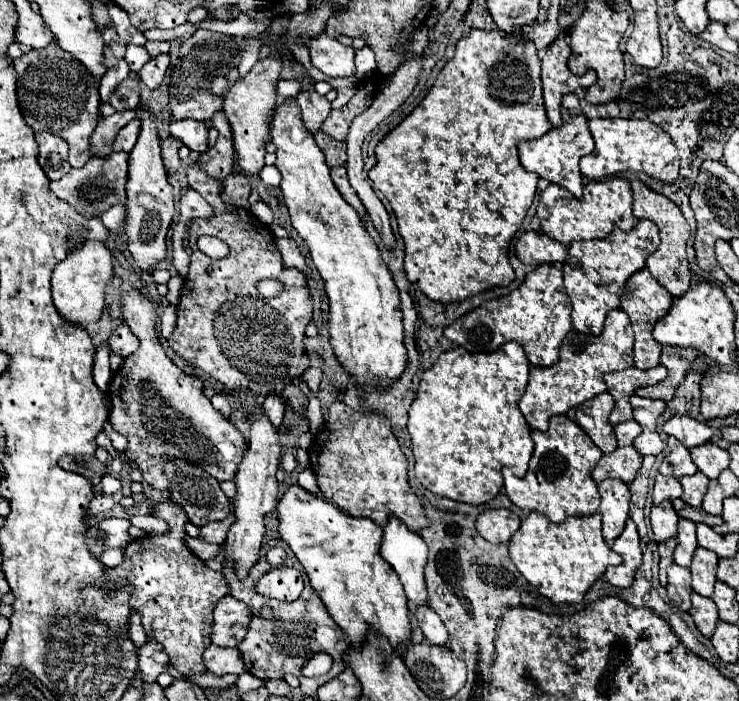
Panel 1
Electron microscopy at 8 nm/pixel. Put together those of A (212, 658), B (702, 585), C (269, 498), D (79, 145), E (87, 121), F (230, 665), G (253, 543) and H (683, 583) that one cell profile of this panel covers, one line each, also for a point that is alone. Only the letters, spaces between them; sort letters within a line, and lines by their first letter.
A F
B
C G
D E
H

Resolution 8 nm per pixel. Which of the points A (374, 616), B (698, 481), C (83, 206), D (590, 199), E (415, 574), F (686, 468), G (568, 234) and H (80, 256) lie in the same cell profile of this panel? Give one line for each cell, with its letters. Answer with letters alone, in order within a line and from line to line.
A
B
C
D G
E
F
H

